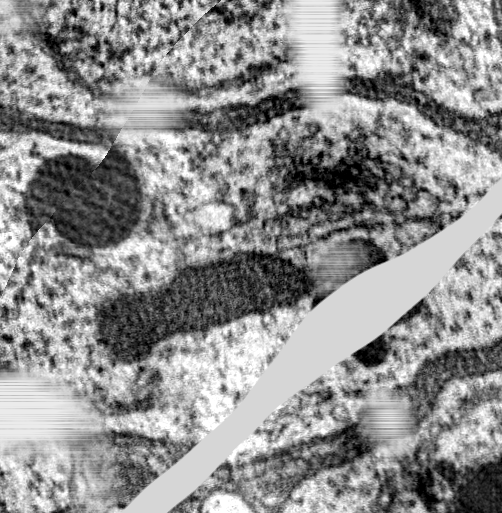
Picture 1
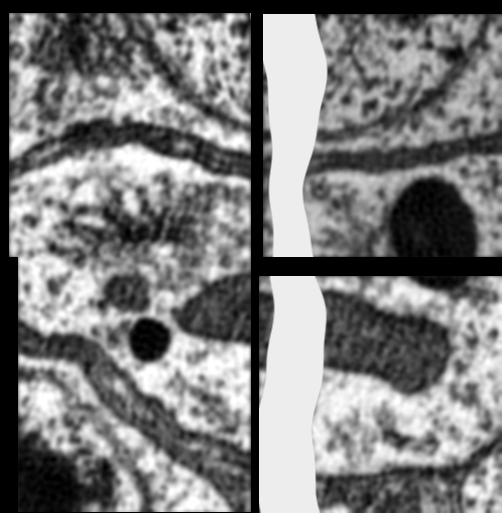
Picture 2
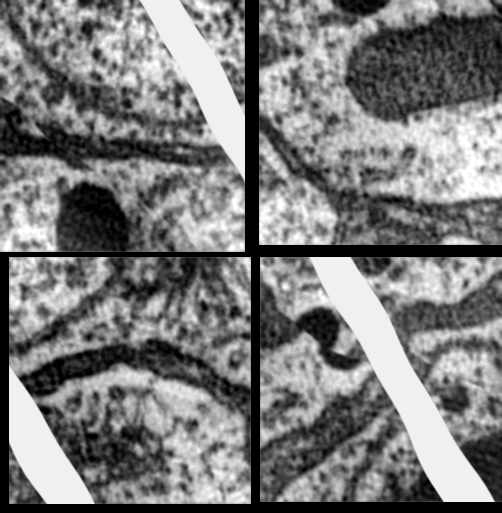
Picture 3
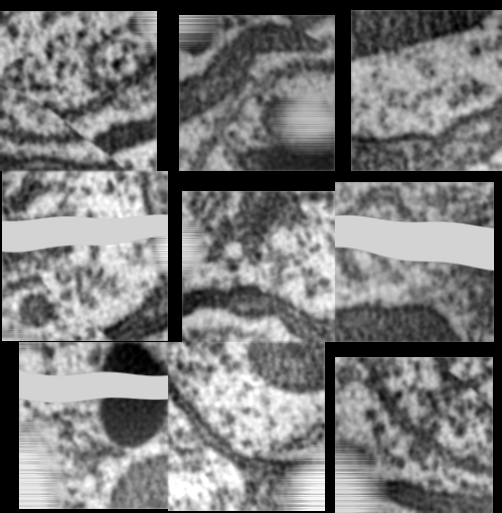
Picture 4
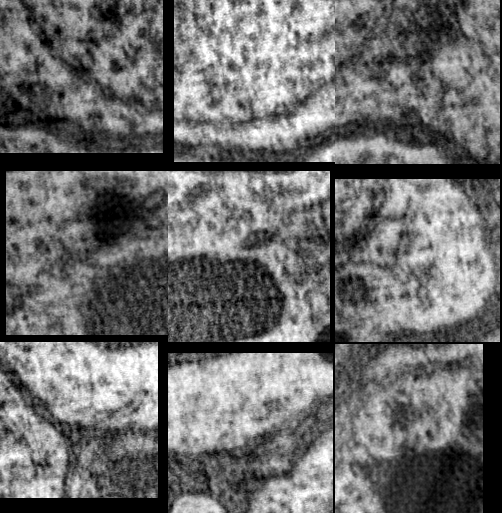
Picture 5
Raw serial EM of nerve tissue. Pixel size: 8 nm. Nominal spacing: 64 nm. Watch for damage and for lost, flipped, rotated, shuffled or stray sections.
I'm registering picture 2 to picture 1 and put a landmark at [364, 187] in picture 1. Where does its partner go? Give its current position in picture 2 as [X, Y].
[107, 232]

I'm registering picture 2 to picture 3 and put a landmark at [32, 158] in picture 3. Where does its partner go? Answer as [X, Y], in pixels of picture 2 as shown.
[484, 160]

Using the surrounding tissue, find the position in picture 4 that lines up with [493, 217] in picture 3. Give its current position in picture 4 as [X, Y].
[431, 159]

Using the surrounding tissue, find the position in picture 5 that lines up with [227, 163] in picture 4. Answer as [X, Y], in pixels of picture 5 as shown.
[353, 475]

